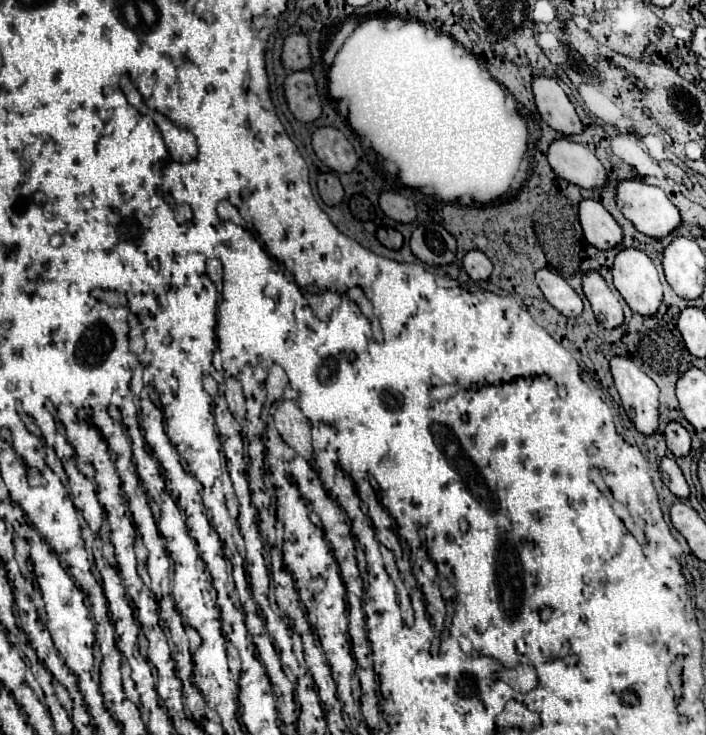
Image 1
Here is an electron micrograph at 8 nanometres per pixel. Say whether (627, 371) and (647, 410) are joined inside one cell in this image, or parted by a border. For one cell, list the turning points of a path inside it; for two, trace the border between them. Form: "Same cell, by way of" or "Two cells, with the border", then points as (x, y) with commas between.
Same cell, by way of (636, 391)

